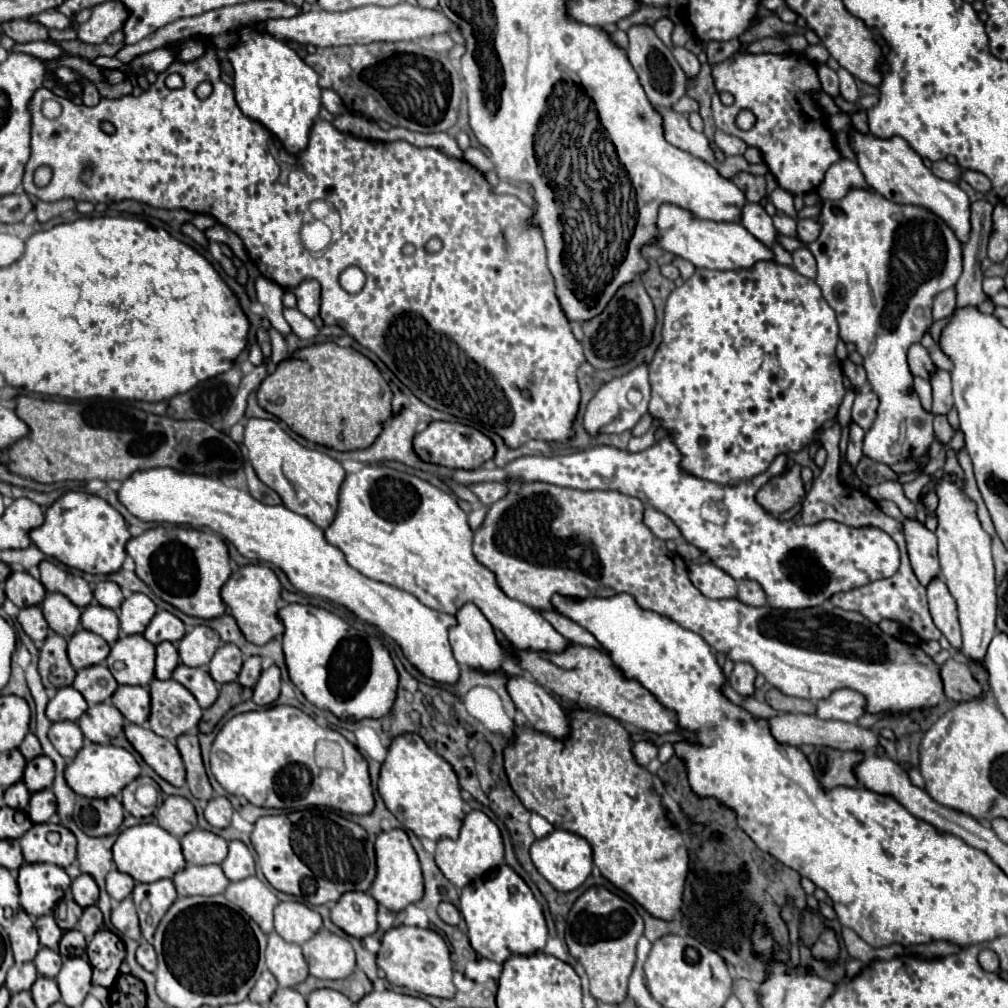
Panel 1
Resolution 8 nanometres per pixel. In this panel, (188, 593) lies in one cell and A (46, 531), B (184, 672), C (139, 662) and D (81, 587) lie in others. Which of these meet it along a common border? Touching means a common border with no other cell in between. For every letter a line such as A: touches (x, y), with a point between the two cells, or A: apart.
A: touches (125, 546)
B: apart
C: apart
D: apart

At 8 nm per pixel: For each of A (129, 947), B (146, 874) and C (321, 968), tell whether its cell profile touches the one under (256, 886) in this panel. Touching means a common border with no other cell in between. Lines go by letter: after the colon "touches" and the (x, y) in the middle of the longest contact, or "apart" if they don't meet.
A: apart
B: apart
C: apart

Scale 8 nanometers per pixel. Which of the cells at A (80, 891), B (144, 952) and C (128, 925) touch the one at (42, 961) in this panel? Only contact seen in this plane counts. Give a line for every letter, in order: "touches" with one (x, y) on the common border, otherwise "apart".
A: apart
B: apart
C: apart

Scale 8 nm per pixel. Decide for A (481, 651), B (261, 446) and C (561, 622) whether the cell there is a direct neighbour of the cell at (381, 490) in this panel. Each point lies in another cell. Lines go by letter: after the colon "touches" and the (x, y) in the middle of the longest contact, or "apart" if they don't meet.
A: touches (479, 609)
B: touches (338, 501)
C: touches (555, 628)

